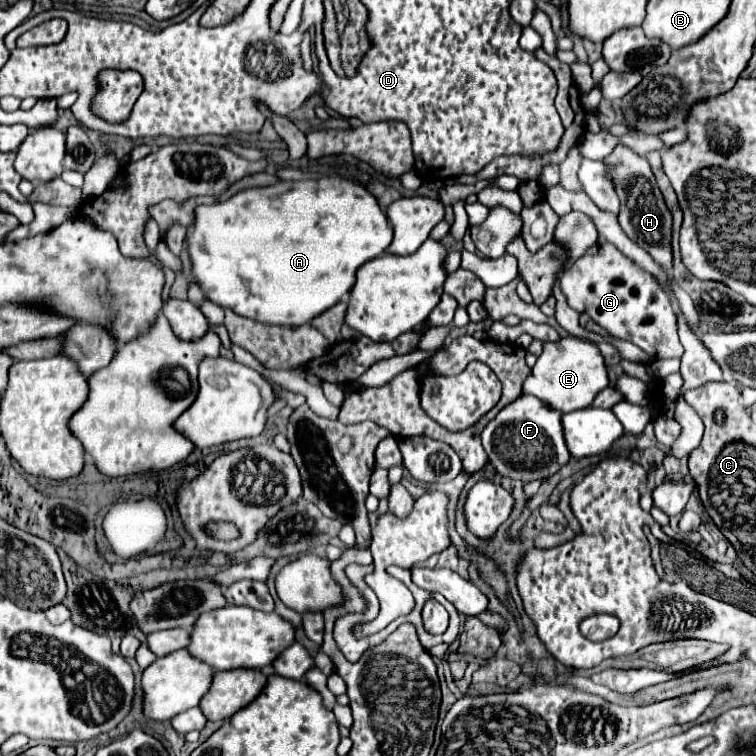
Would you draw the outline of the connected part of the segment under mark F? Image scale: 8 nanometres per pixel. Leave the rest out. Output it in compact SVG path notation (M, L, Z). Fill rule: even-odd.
M528 394L504 406L482 432L482 446L490 458L490 464L502 476L522 482L546 480L554 476L570 460L570 452L566 448L562 434L560 416L562 412L550 408L540 398Z

